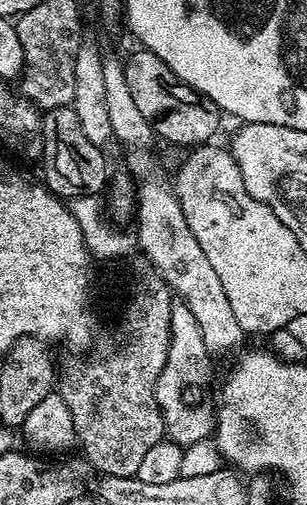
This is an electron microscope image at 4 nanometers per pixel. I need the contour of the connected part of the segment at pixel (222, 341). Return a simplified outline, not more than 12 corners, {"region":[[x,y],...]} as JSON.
{"region":[[122,58],[103,60],[136,244],[191,309],[210,354],[246,333],[191,235]]}

